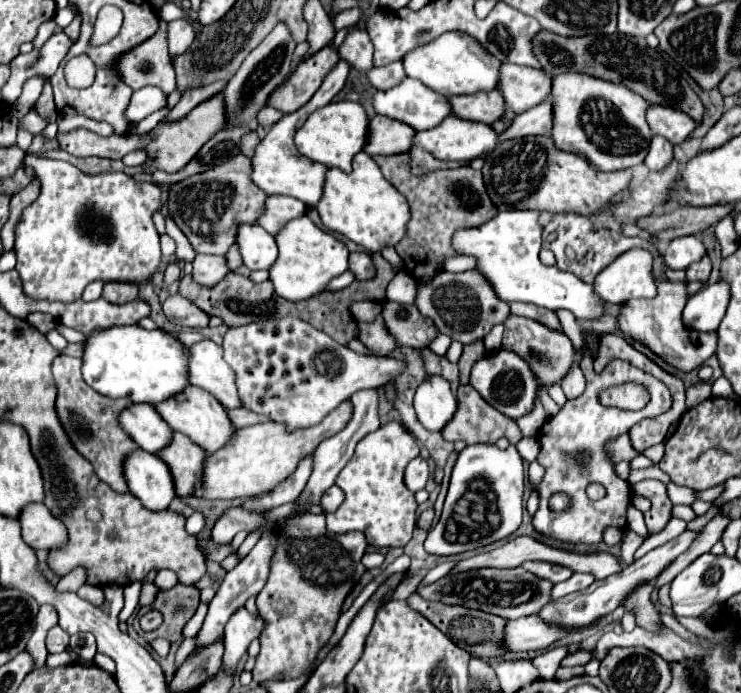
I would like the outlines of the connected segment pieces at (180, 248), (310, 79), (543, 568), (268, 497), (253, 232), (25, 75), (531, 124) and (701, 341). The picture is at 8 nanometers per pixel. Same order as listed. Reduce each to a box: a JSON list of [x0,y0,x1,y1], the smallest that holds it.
[[167,218,195,262],[271,46,339,114],[523,562,573,584],[243,454,313,510],[235,224,275,270],[3,32,73,104],[499,100,551,142],[617,278,717,372]]

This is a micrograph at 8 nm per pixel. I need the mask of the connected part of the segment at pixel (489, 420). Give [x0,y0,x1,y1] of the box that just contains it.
[441,384,523,444]

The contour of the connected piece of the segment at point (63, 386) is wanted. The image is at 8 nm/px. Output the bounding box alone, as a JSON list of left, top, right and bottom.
[53,356,137,492]

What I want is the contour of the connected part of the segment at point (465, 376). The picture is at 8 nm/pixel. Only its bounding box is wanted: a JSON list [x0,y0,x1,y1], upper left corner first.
[457,340,485,384]

